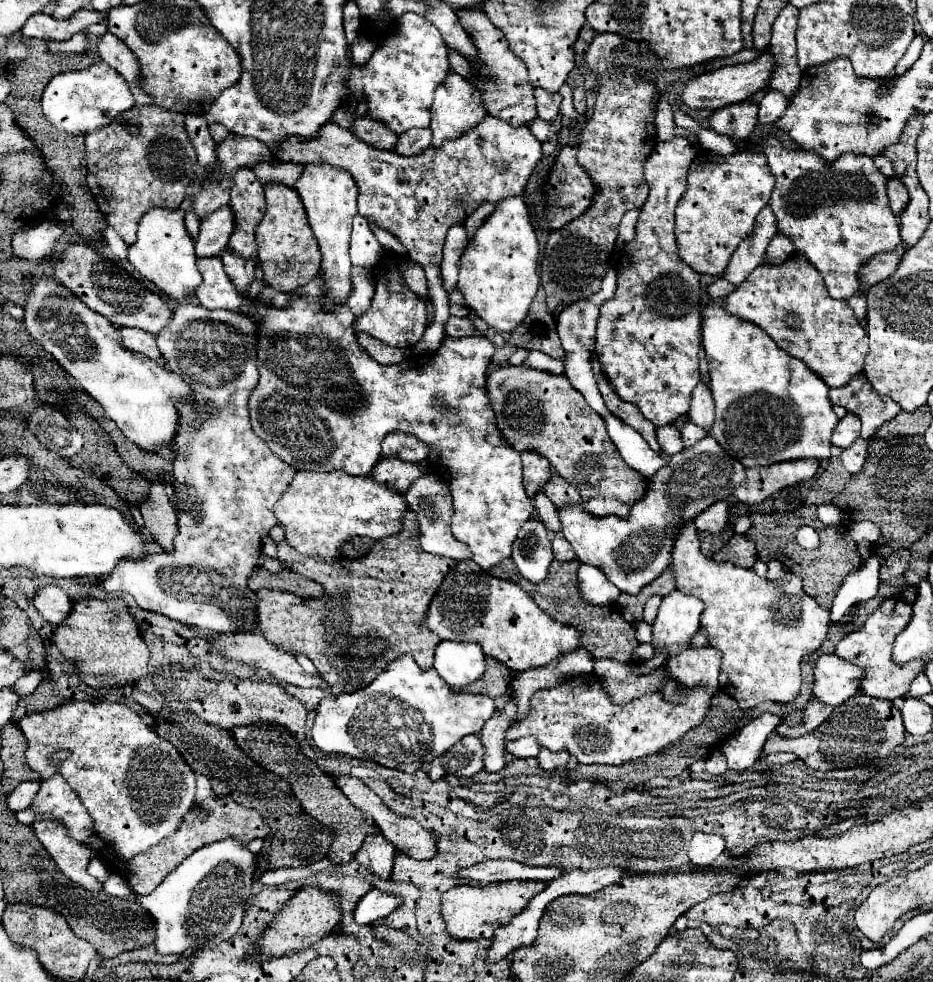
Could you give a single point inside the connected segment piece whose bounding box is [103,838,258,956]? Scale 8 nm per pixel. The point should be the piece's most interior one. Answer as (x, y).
(200, 904)

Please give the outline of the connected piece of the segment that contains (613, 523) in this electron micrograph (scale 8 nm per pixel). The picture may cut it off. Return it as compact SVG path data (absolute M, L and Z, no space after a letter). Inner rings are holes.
M706 436L700 442L696 442L696 446L692 446L690 450L684 450L684 452L672 456L670 462L662 470L656 472L654 482L648 486L646 496L640 502L636 502L636 506L632 506L632 514L628 518L618 518L618 516L598 518L598 516L592 516L592 514L584 512L576 504L556 506L556 514L560 518L564 536L572 544L572 548L576 550L576 556L580 558L580 562L598 566L608 576L608 580L616 588L620 588L622 592L638 594L646 584L656 580L668 568L670 550L672 550L674 536L676 536L678 528L686 520L696 518L710 504L714 504L722 498L728 498L732 494L732 490L740 482L744 482L744 474L746 474L746 468L736 458L732 458L712 436Z

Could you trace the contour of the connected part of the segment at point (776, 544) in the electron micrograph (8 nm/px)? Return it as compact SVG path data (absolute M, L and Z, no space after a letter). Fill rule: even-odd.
M808 504L800 510L790 510L790 512L772 512L772 514L750 514L752 518L752 528L746 532L748 540L752 540L758 548L758 556L760 560L764 560L766 564L770 560L780 560L790 572L796 572L802 576L804 580L804 590L816 598L816 602L820 606L824 606L826 610L830 610L832 600L836 596L836 590L842 586L844 578L862 566L856 542L850 538L848 528L846 526L824 526L818 516L816 516L816 506ZM808 524L812 526L818 536L822 538L822 544L816 550L804 550L802 546L798 546L796 542L796 530Z

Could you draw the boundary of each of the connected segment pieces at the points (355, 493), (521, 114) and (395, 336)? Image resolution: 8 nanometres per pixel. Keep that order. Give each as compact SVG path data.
M296 472L288 492L274 506L278 524L286 532L284 540L300 554L322 560L336 560L340 556L340 548L352 536L368 536L372 540L380 540L382 536L394 534L400 530L400 518L404 510L406 504L398 504L398 492L380 486L368 476L350 476L344 472Z
M462 10L458 18L464 30L472 36L480 52L480 60L486 64L482 72L490 76L490 80L476 82L476 86L482 86L480 92L484 96L488 112L500 120L510 122L512 126L522 126L532 122L536 118L536 102L534 102L534 94L528 82L528 70L524 62L512 54L512 50L508 48L508 42L504 40L504 34L488 20L488 16L482 10Z
M386 250L382 264L378 264L374 268L376 272L376 294L372 298L372 306L368 312L364 312L356 322L354 328L360 332L368 332L370 336L374 336L376 340L388 344L388 346L396 346L396 348L408 348L414 346L422 334L424 328L428 326L428 314L426 314L426 304L422 298L418 298L414 292L410 292L406 288L406 284L402 282L396 266L398 266L400 256L392 254Z

